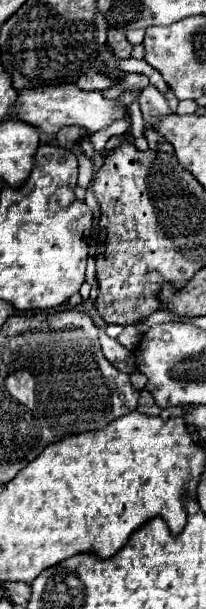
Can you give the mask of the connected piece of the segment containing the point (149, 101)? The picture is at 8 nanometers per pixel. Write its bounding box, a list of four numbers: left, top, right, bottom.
[140,85,172,123]

